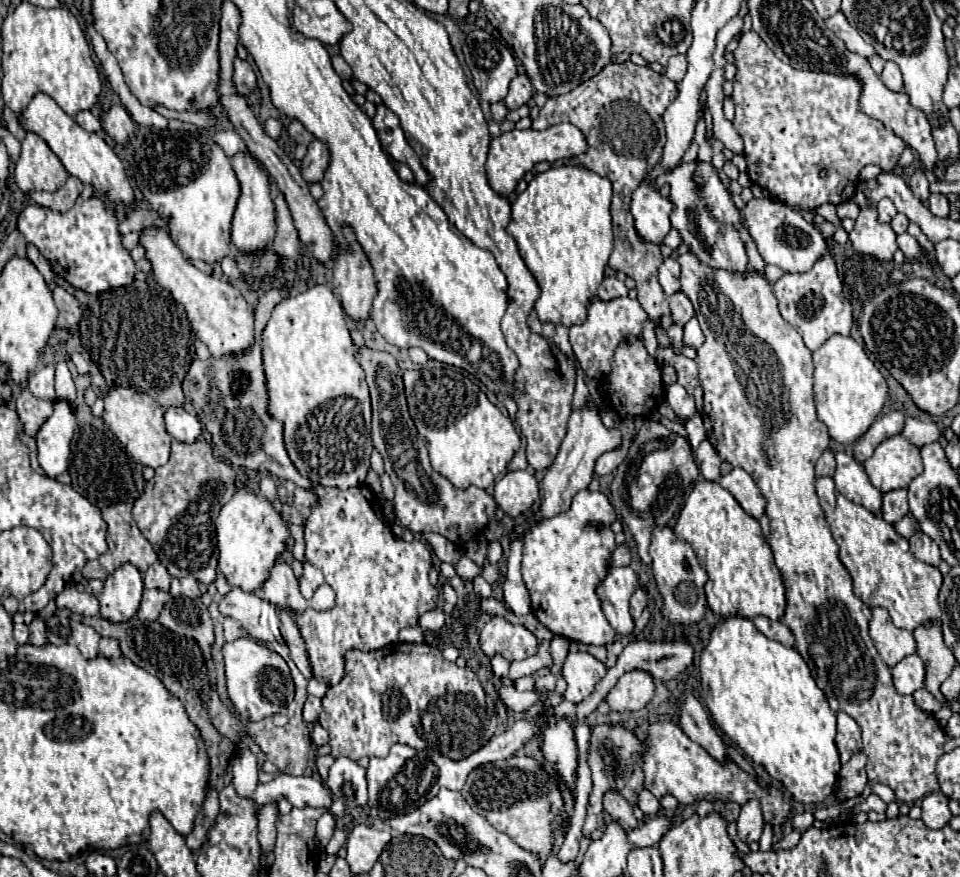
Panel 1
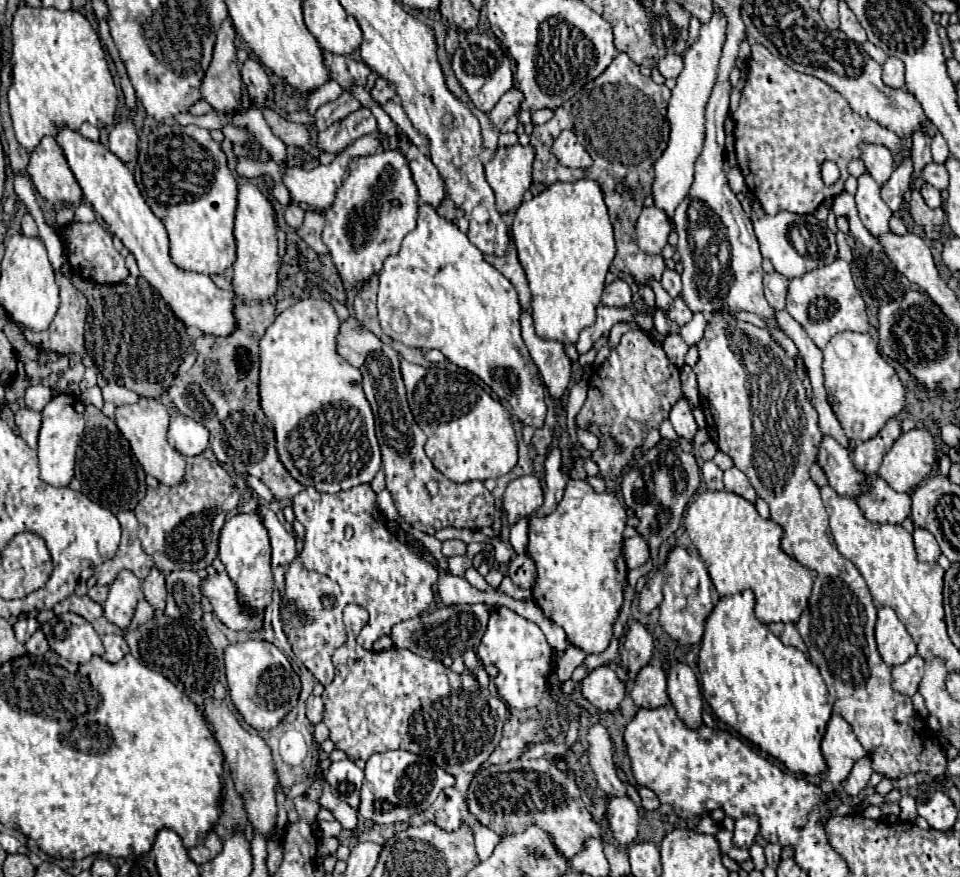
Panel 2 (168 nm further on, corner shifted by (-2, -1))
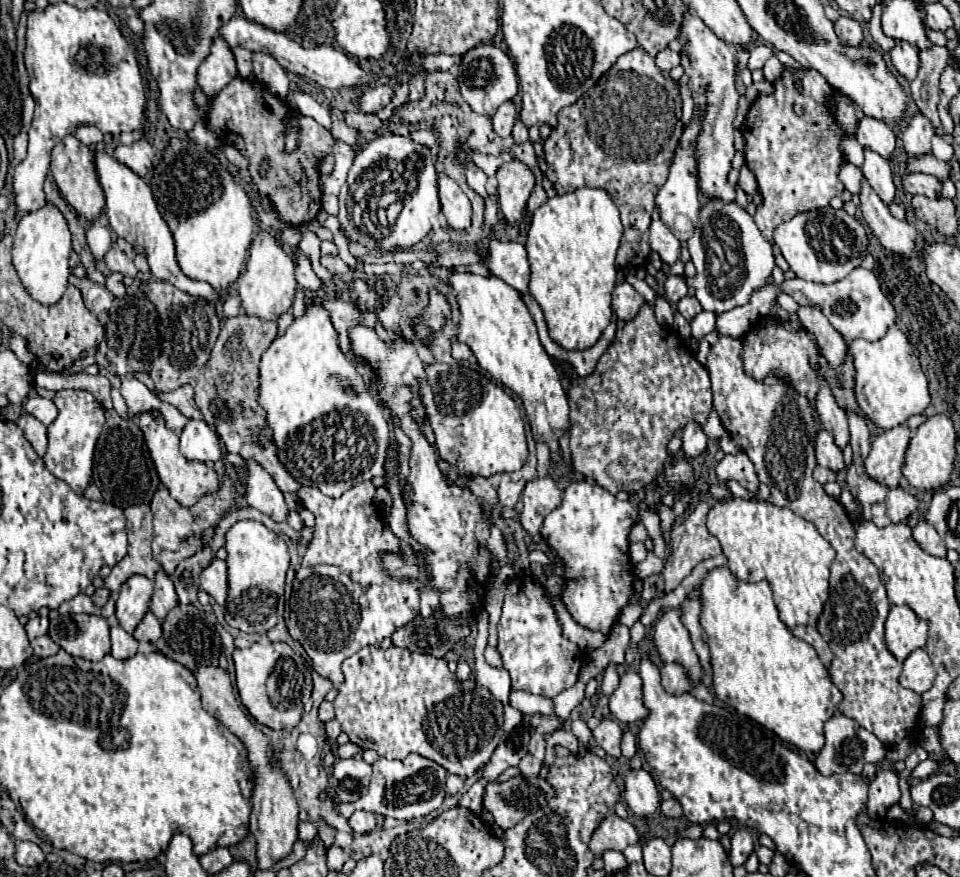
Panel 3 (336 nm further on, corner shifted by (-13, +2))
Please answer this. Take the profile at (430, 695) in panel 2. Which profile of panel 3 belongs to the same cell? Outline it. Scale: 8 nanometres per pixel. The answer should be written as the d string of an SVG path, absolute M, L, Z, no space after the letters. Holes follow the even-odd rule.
M363 647L359 653L345 659L343 675L345 681L333 701L335 719L341 723L351 743L361 749L375 749L387 759L403 759L409 753L417 753L439 763L449 773L471 777L489 761L503 739L503 705L473 681L457 681L443 659L399 647L389 647L387 651L381 647Z

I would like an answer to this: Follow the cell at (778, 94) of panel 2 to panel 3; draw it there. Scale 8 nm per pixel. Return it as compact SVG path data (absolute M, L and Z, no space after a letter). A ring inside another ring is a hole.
M783 71L781 79L773 85L775 93L759 97L741 127L745 137L745 163L755 173L759 193L763 195L763 203L753 219L771 245L777 225L793 219L797 213L827 207L833 197L841 195L845 187L837 179L843 163L839 137L845 133L855 135L857 123L863 117L861 107L833 89L817 71ZM793 77L801 79L801 89L793 85ZM829 99L835 105L835 113L829 111ZM793 103L803 105L805 115L797 115Z

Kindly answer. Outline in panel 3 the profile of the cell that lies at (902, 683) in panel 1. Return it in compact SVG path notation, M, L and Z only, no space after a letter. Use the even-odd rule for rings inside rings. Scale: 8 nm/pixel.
M915 649L903 663L899 683L919 695L923 695L935 681L935 667L925 649Z

